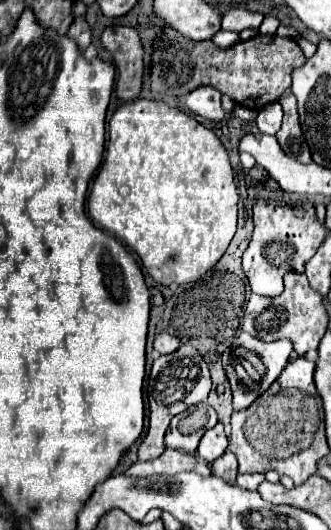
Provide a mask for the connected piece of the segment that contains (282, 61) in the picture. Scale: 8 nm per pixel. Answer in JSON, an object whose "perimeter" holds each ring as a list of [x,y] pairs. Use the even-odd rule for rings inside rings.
{"perimeter":[[[165,25],[161,35],[153,39],[149,85],[155,99],[185,97],[189,91],[209,85],[219,89],[223,95],[229,95],[235,103],[259,111],[263,103],[275,103],[289,89],[291,71],[303,63],[305,57],[301,47],[297,41],[287,37],[255,35],[249,41],[239,41],[227,49],[221,49],[213,41],[189,41]],[[263,43],[271,43],[265,53]]]}

